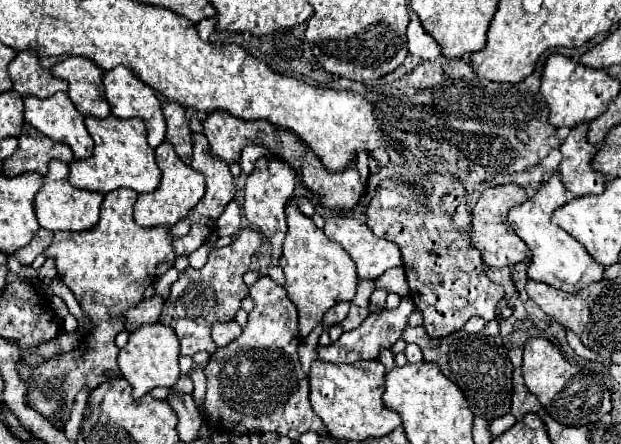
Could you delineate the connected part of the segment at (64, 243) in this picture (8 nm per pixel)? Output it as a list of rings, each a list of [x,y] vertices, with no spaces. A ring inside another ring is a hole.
[[[118,189],[104,195],[100,221],[96,223],[94,229],[82,233],[58,231],[54,233],[52,245],[44,251],[46,259],[54,259],[60,281],[74,293],[82,311],[92,319],[94,327],[92,327],[92,335],[86,337],[86,343],[80,347],[80,351],[70,351],[60,359],[48,359],[38,367],[30,367],[18,361],[16,369],[24,381],[32,379],[36,383],[44,383],[56,375],[66,377],[64,395],[68,403],[64,405],[62,411],[64,421],[68,421],[74,397],[84,385],[88,385],[90,391],[96,389],[100,383],[106,381],[104,377],[106,371],[114,371],[120,377],[116,363],[118,347],[114,345],[114,337],[120,331],[124,331],[124,323],[120,321],[120,315],[128,307],[136,307],[144,299],[144,289],[154,283],[156,265],[172,263],[176,259],[169,233],[170,227],[144,228],[136,225],[132,217],[132,207],[136,203],[136,197],[138,193],[132,189]]]

